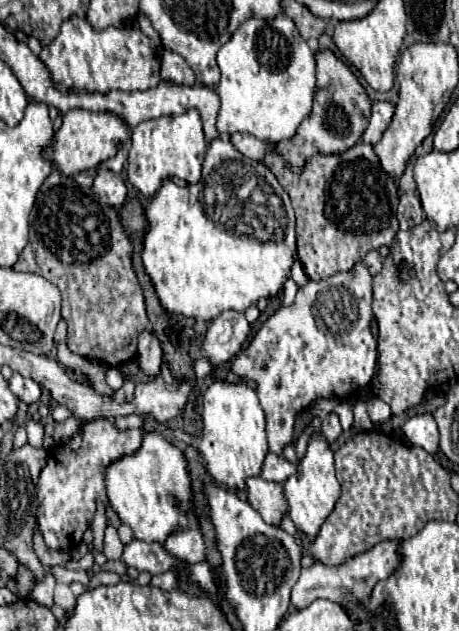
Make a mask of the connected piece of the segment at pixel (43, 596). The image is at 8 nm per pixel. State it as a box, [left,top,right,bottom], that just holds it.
[30,572,57,608]

